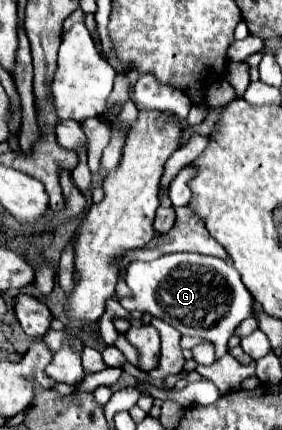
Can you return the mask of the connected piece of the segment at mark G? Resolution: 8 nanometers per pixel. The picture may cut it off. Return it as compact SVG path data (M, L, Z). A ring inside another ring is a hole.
M164 254L152 262L132 262L126 270L126 284L130 286L134 296L122 298L120 304L128 312L132 312L132 310L148 312L156 318L162 318L164 322L174 326L184 336L198 336L198 338L212 342L216 346L218 358L222 358L226 354L226 342L232 336L232 332L238 328L238 324L242 320L246 320L248 316L252 316L254 298L242 284L238 270L222 258L202 256L202 254Z

